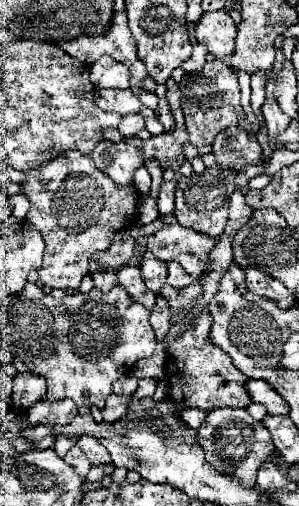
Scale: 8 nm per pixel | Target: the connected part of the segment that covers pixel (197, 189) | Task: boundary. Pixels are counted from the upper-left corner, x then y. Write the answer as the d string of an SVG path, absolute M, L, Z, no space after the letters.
M206 168L200 174L192 176L180 176L176 180L176 218L178 224L184 228L192 228L200 234L218 238L224 232L226 220L228 220L228 198L232 196L232 190L240 184L248 184L250 178L246 174L228 174L228 170L216 170Z

